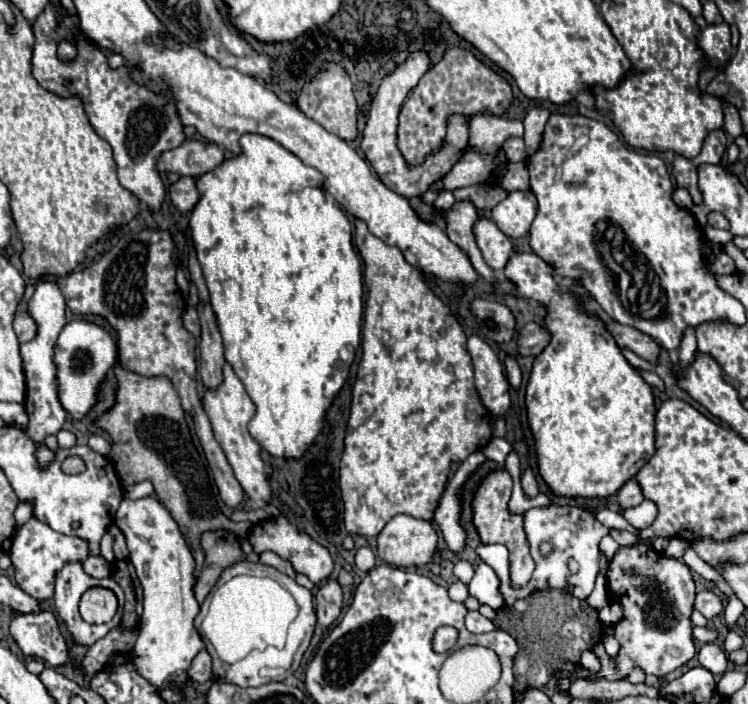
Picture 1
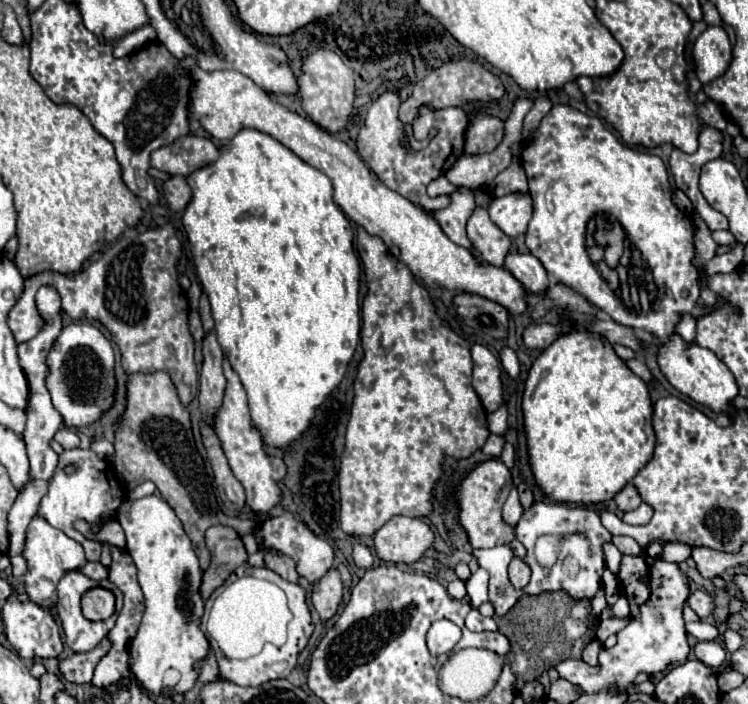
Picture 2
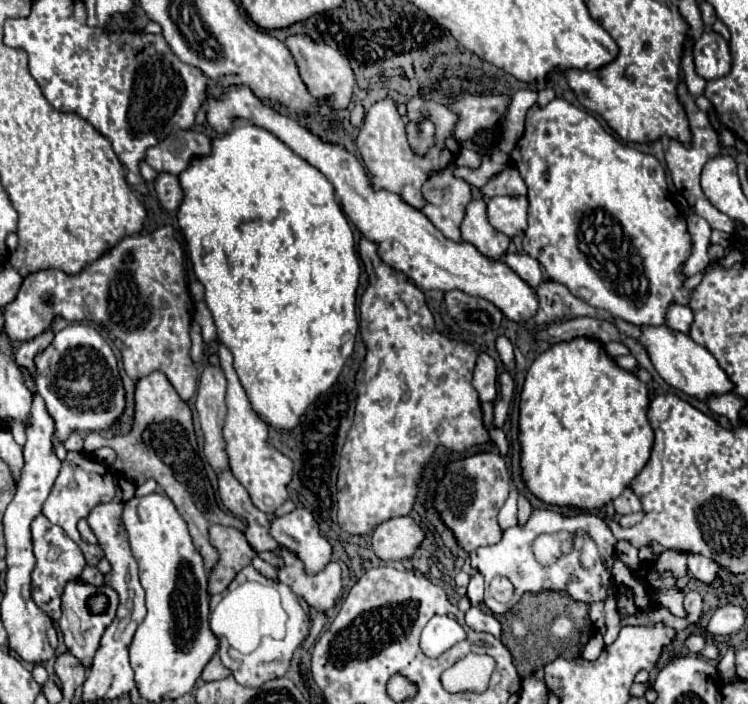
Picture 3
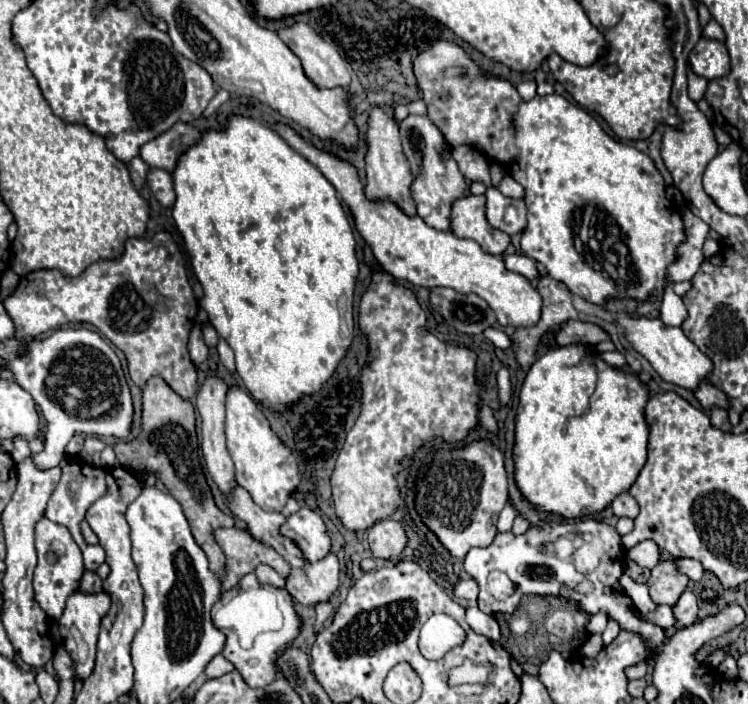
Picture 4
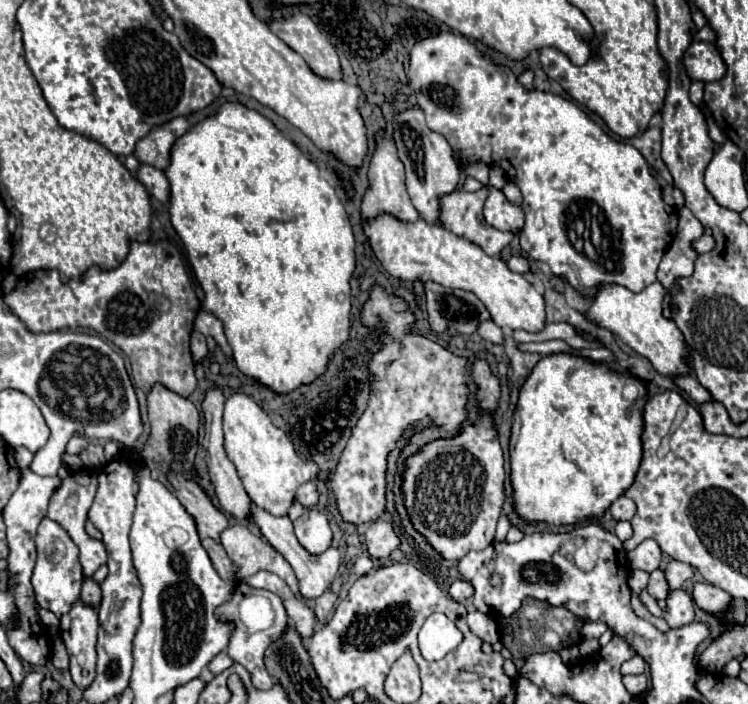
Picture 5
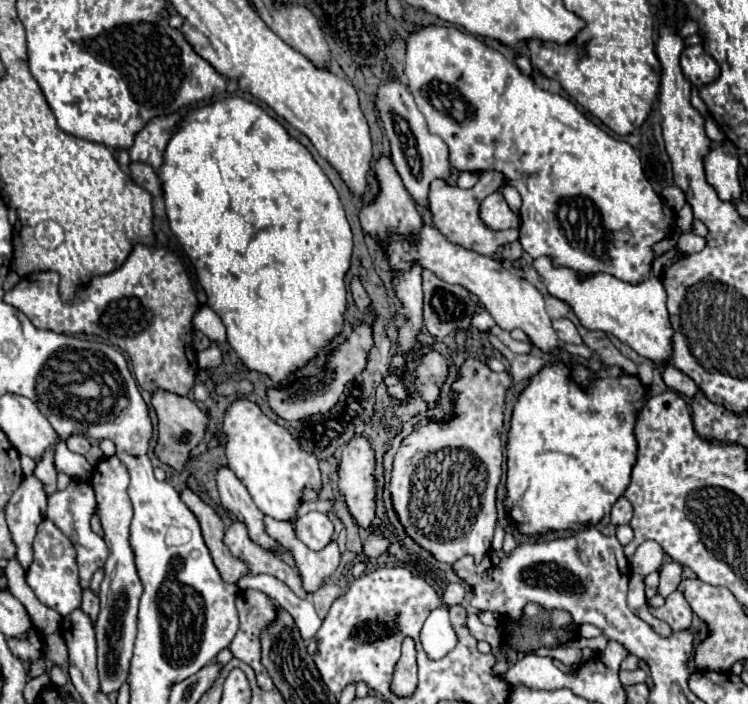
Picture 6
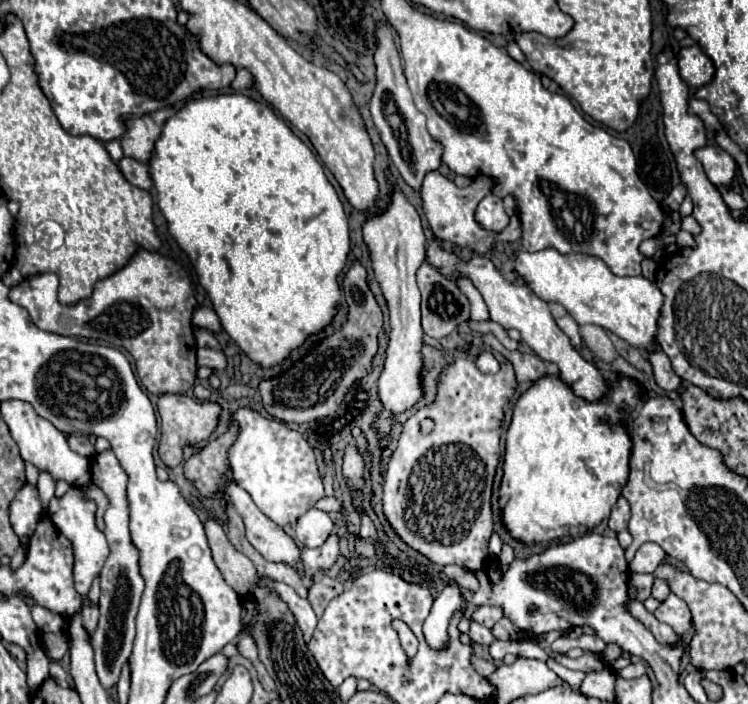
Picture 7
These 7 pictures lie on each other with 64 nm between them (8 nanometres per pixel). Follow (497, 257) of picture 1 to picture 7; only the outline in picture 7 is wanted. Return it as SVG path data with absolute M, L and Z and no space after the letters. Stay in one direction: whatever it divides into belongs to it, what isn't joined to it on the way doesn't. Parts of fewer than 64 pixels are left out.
M432 170L424 176L422 180L422 188L420 188L420 198L422 198L422 208L426 212L426 218L428 218L428 224L434 232L436 238L440 240L448 240L448 242L454 242L458 246L466 246L474 252L480 252L480 254L486 254L490 250L490 246L496 242L496 240L502 240L502 242L518 242L520 236L522 236L522 228L520 228L520 220L518 218L512 218L512 222L508 224L508 228L494 236L492 232L480 228L474 220L474 210L478 206L478 202L488 196L492 192L492 184L494 180L492 178L476 178L472 180L470 186L466 188L458 188L452 180L448 180L442 172L438 170Z

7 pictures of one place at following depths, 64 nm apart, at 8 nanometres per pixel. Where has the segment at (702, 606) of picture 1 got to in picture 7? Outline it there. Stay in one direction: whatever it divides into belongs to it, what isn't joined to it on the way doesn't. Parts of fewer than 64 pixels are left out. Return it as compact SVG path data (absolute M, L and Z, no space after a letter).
M670 594L670 596L658 606L658 610L654 612L654 616L656 616L660 622L672 626L678 636L684 636L684 634L690 630L690 626L692 626L692 616L690 616L688 604L686 604L684 600L680 600L678 596L674 596L674 594Z

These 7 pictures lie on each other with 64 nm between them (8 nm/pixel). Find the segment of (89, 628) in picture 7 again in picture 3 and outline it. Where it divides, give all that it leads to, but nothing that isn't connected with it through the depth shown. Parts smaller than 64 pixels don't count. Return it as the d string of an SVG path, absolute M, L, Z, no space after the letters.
M84 568L84 572L82 572L82 576L80 576L80 580L82 582L86 582L86 584L92 584L92 586L102 586L102 582L104 582L104 576L98 572L98 568Z

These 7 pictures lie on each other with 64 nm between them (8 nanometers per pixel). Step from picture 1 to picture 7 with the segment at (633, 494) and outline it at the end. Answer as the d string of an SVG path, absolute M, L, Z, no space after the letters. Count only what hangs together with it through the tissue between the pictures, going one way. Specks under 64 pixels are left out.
M620 496L618 502L612 506L612 514L610 514L610 520L608 520L610 530L614 530L614 532L622 532L622 530L626 530L626 526L628 526L628 516L630 516L628 500Z

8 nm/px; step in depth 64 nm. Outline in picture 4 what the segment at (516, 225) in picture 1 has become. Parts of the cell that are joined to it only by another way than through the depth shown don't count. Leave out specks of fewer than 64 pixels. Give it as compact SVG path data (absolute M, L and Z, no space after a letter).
M488 180L486 188L486 220L492 228L502 230L506 234L518 234L526 228L526 204L522 200L514 200L504 196L498 188L494 188Z

